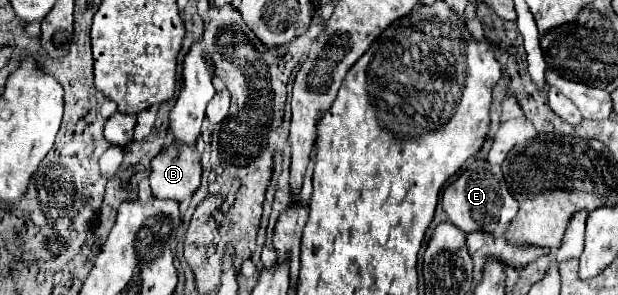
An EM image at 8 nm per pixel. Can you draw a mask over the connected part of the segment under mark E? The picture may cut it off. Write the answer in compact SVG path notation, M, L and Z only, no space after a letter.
M481 159L475 161L475 165L469 165L461 173L461 177L443 191L443 209L449 215L449 221L455 227L459 227L463 233L471 233L471 231L493 233L501 225L509 225L515 219L519 205L507 189L501 167Z

